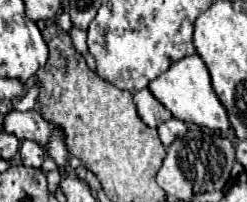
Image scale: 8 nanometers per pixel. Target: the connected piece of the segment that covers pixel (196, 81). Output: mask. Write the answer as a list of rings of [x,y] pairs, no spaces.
[[[197,54],[185,56],[183,60],[179,60],[173,66],[169,66],[169,70],[165,70],[165,74],[157,76],[149,84],[149,90],[179,120],[195,122],[197,126],[205,126],[205,128],[221,130],[221,132],[225,132],[229,128],[227,110],[223,108],[223,104],[215,96],[213,86],[211,86],[211,78],[209,78],[209,72],[207,72],[207,66],[205,66],[205,62]]]

